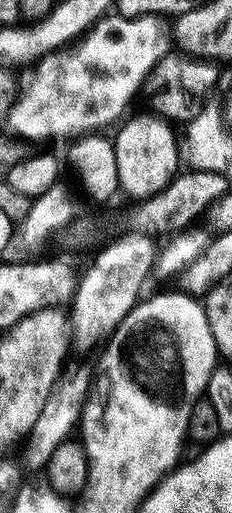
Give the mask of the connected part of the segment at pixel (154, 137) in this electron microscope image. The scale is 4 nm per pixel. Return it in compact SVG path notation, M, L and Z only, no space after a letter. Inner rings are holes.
M163 116L130 117L123 122L125 125L117 131L116 137L114 136L119 188L123 195L125 193L126 196L132 197L131 199L153 197L177 177L181 168L180 161L182 165L182 149L178 144L178 137L176 141L171 127L168 126L171 124Z

